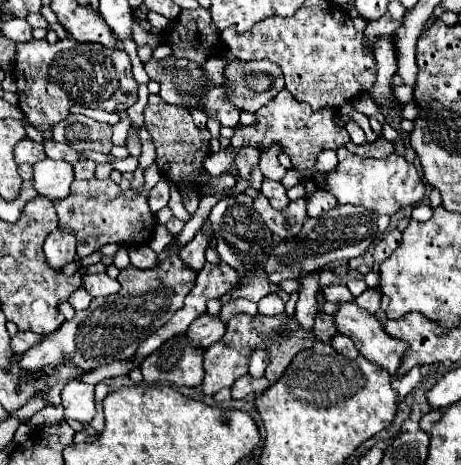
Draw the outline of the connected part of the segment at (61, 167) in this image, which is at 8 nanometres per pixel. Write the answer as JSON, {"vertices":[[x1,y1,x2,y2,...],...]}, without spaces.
{"vertices":[[45,158,33,166,35,170,35,188,41,196,49,200,59,200,69,194,69,186,75,180,73,166,65,160]]}

